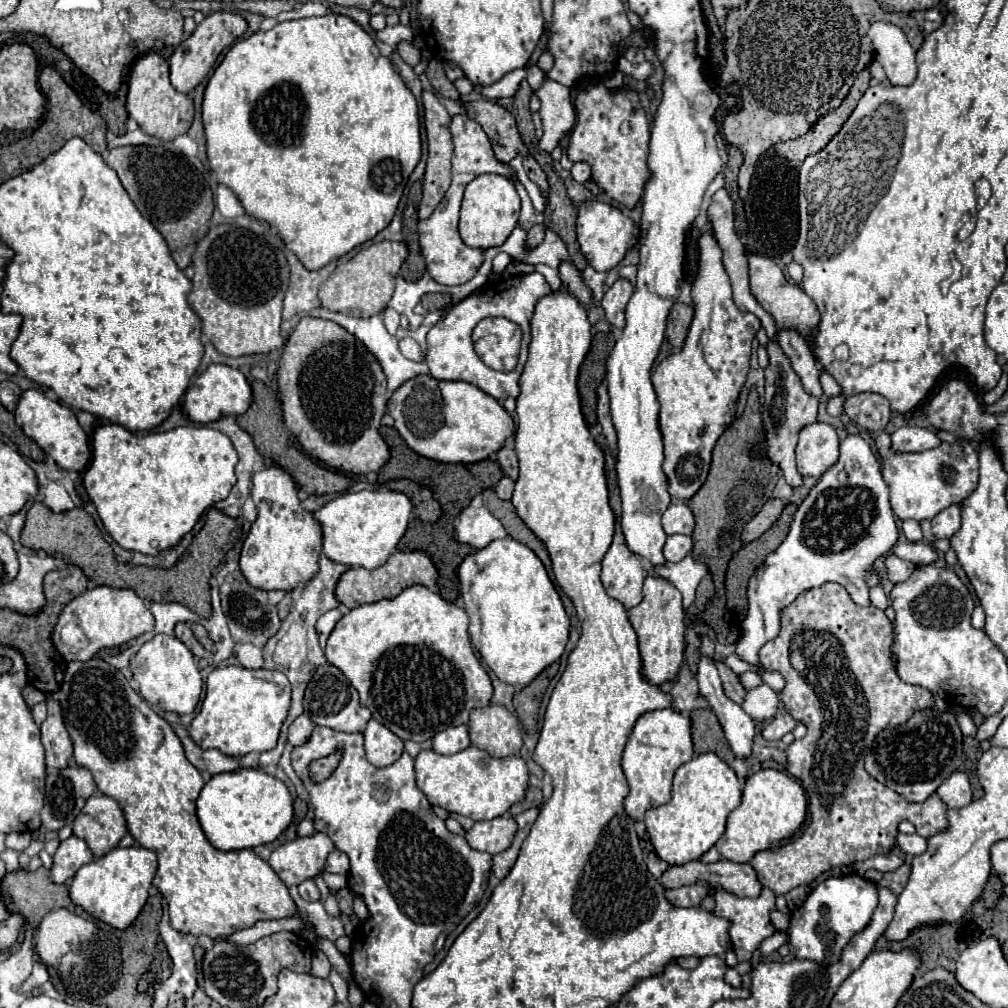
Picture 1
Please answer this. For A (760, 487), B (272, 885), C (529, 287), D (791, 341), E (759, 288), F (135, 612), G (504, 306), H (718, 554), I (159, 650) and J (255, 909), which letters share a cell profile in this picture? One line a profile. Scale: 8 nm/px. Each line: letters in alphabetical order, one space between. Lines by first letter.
A H
B J
C G
D
E
F
I

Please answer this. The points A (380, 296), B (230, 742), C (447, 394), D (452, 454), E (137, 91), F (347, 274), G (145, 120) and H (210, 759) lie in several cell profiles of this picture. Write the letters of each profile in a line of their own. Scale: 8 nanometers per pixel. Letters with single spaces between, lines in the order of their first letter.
A F
B
C D
E G
H

